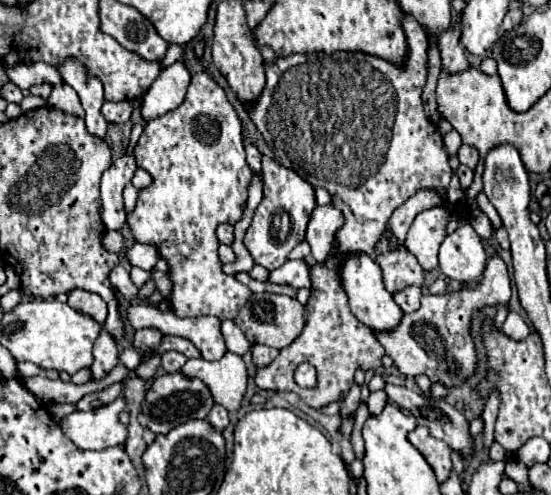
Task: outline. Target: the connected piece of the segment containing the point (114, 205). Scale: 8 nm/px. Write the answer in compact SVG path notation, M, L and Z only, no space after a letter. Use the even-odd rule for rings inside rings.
M124 154L118 158L104 174L100 182L102 198L102 224L106 230L120 230L126 222L126 210L122 202L122 190L126 182L132 180L132 174L138 170L134 154Z

